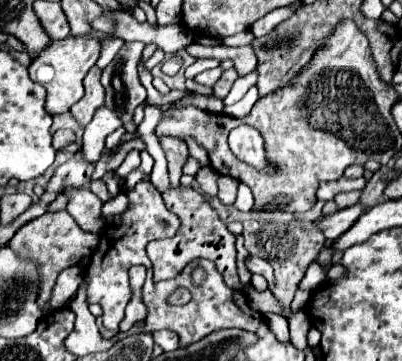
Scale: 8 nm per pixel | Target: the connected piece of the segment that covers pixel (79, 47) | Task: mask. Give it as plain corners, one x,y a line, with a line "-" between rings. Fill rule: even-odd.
88,36
88,38
64,38
64,40
56,40
50,42
30,64
30,78
34,82
40,82
46,88
46,112
48,114
62,114
68,112
82,96
84,96
84,86
82,80
86,76
86,72
96,64
100,54
100,40
-
40,68
48,68
48,76
38,78
38,70

